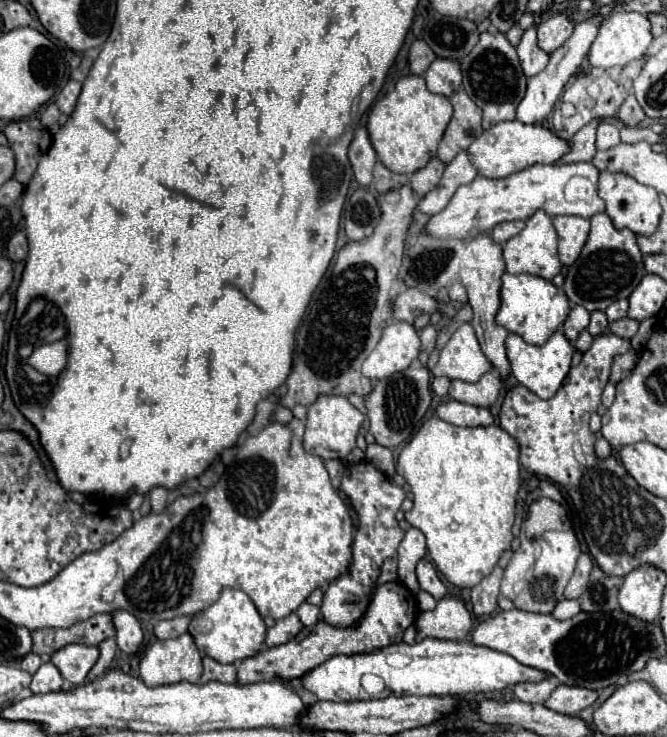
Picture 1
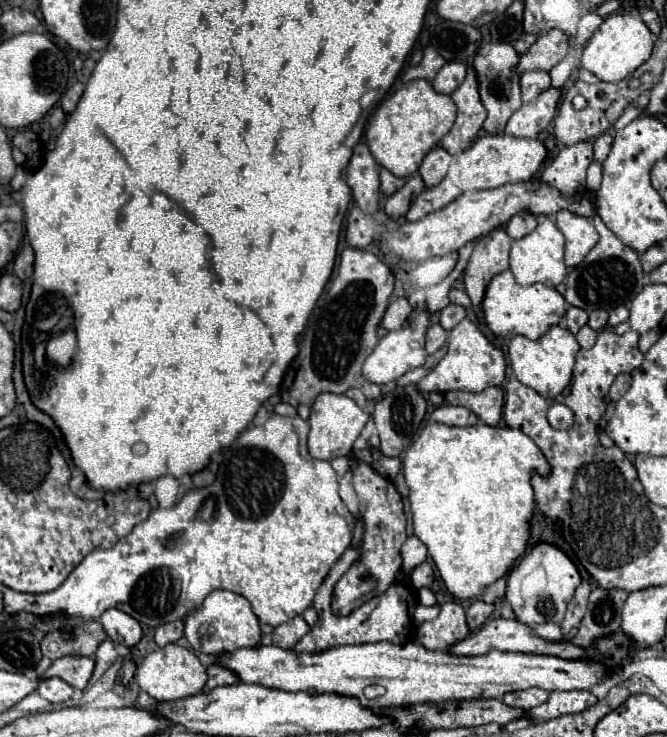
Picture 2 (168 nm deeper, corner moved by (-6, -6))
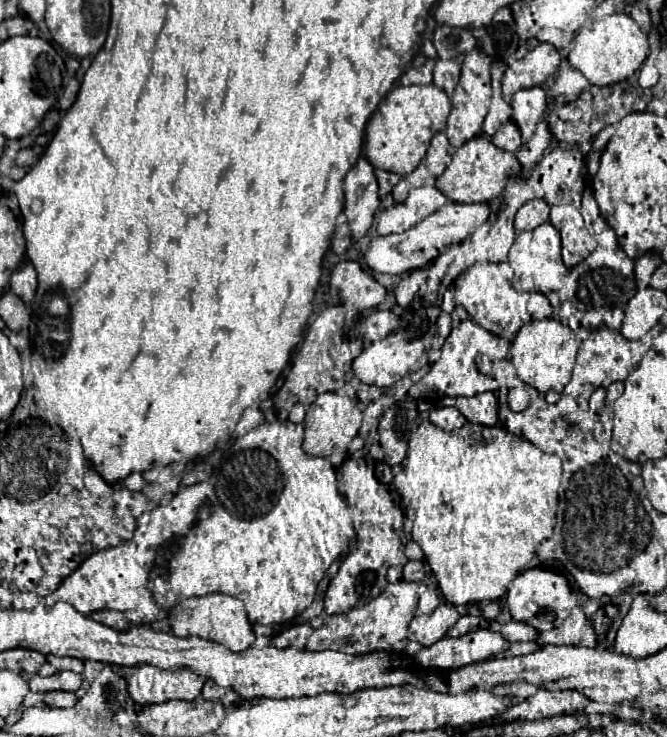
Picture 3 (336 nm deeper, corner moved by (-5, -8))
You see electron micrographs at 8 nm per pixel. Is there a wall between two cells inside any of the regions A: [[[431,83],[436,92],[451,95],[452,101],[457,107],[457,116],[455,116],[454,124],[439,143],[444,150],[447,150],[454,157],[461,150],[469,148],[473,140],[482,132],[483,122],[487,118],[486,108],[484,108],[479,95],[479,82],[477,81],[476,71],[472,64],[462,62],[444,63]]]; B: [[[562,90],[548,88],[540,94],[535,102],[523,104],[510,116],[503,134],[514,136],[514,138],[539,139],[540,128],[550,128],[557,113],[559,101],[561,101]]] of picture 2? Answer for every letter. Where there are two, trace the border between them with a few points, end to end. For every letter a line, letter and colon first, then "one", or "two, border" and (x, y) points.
A: two, border (467, 64), (465, 78), (451, 94)
B: one

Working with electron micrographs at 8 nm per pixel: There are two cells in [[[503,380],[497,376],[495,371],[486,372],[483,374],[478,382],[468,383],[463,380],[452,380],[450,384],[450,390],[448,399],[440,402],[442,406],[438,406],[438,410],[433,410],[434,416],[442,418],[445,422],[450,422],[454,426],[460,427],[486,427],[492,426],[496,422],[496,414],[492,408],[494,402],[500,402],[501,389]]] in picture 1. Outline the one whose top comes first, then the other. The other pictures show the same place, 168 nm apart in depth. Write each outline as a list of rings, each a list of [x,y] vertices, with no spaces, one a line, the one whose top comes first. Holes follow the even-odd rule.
[[[495,371],[486,372],[478,382],[468,383],[463,380],[452,380],[448,399],[492,409],[494,402],[500,402],[503,380]]]
[[[446,399],[440,403],[444,402],[446,404],[438,406],[436,412],[434,408],[433,414],[454,426],[486,427],[496,422],[496,414],[492,409],[464,404],[464,402],[457,402],[453,399]]]

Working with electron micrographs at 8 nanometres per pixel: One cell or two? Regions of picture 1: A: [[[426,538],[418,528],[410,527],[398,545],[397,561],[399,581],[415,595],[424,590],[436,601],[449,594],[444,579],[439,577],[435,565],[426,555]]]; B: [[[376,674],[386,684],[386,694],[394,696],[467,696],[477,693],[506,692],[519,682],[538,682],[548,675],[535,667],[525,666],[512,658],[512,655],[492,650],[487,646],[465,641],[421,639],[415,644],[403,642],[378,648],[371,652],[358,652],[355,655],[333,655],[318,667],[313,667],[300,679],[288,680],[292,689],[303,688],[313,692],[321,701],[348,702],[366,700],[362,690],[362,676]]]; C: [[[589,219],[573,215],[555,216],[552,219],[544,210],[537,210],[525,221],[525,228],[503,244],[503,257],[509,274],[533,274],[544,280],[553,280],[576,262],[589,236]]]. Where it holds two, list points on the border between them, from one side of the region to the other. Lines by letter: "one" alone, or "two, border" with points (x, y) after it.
A: two, border (426, 557), (422, 557), (415, 565), (415, 575), (421, 589)
B: one
C: two, border (553, 219), (552, 225), (557, 234), (556, 249), (558, 259), (565, 268)

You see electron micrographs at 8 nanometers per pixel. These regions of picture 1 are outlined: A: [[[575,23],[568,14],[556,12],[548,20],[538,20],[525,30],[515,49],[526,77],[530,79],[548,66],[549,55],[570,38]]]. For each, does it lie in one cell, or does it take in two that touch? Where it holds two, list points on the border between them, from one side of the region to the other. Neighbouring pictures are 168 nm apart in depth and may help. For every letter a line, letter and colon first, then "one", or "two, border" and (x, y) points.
A: two, border (537, 22), (537, 44), (549, 54)

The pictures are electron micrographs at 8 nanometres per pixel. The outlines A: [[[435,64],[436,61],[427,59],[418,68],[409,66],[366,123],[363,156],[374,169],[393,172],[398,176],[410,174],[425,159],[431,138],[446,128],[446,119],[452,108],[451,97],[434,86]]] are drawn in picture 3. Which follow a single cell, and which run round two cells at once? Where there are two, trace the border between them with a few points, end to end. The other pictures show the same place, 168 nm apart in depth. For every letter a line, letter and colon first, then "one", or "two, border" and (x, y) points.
A: two, border (398, 83), (415, 84), (432, 83)

